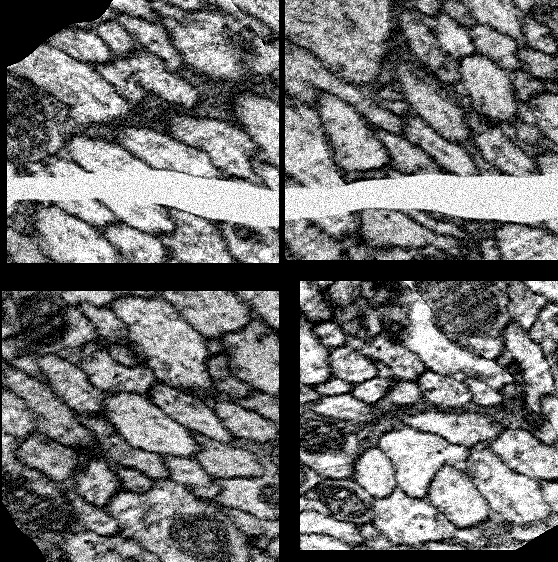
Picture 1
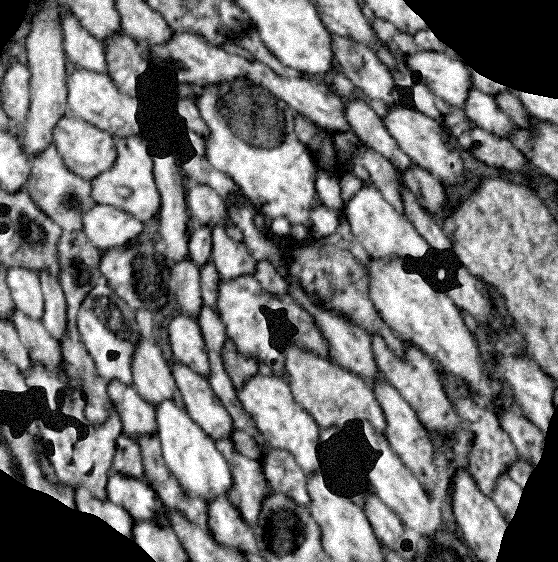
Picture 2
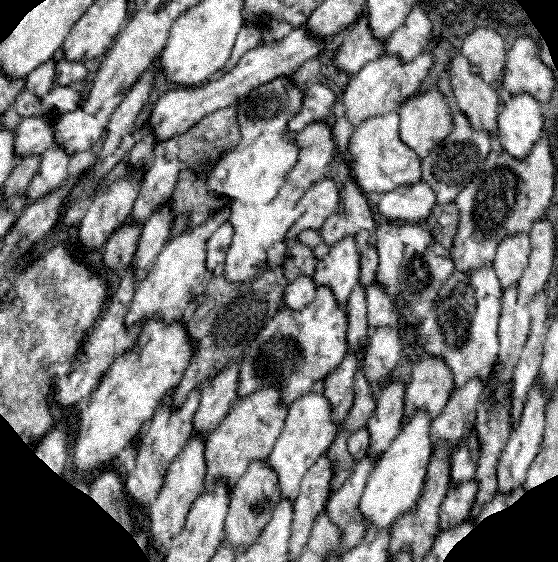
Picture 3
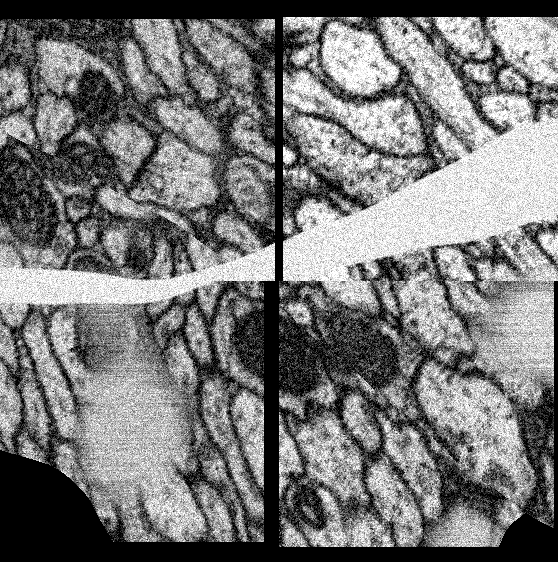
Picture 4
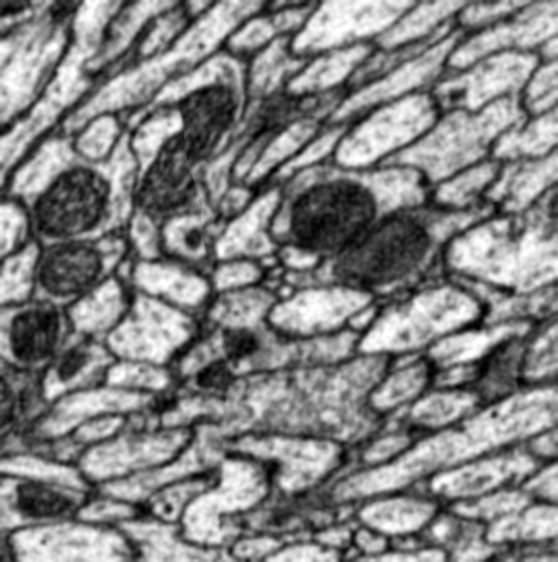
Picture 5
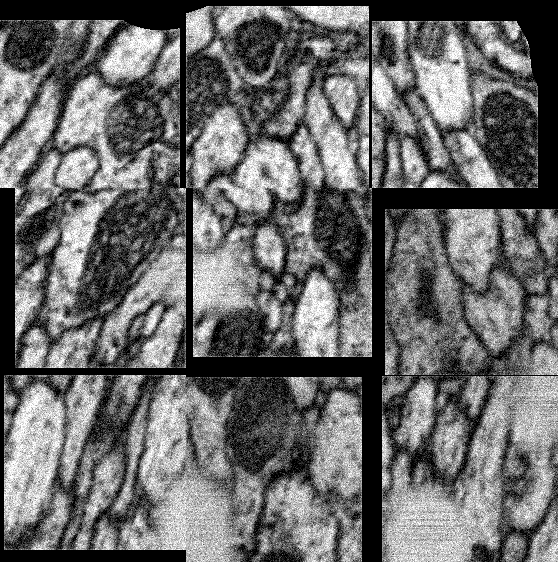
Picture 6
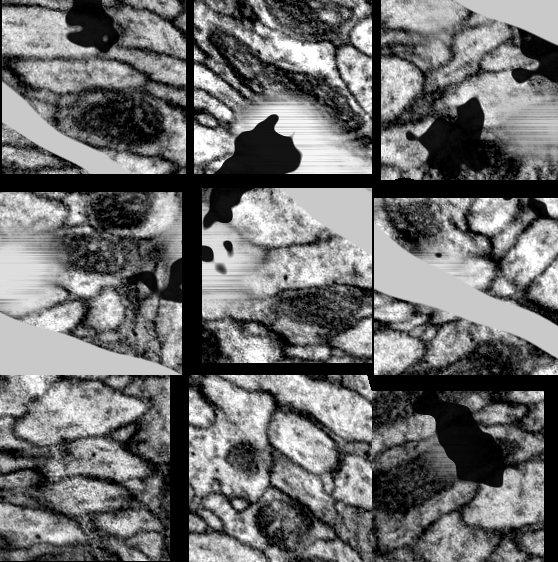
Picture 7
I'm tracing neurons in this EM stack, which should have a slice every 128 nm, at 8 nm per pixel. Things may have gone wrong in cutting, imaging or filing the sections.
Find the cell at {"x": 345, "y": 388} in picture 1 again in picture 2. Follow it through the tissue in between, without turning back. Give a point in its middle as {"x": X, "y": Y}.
{"x": 209, "y": 278}

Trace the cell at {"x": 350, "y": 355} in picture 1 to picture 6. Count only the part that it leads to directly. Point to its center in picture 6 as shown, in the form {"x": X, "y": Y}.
{"x": 234, "y": 262}

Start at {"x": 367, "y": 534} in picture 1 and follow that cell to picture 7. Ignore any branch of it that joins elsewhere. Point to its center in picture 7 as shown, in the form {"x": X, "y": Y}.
{"x": 231, "y": 460}

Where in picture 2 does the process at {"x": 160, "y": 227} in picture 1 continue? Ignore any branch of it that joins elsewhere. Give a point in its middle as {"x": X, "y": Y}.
{"x": 406, "y": 495}

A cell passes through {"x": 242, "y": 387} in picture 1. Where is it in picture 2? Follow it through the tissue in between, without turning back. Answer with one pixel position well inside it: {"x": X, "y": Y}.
{"x": 238, "y": 366}

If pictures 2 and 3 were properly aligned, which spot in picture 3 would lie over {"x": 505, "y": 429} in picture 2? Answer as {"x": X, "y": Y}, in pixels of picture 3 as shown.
{"x": 94, "y": 472}

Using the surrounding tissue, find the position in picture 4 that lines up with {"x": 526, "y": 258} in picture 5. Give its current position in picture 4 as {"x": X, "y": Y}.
{"x": 492, "y": 436}

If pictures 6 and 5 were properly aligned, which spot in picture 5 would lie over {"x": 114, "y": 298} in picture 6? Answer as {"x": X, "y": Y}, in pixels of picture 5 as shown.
{"x": 251, "y": 101}

